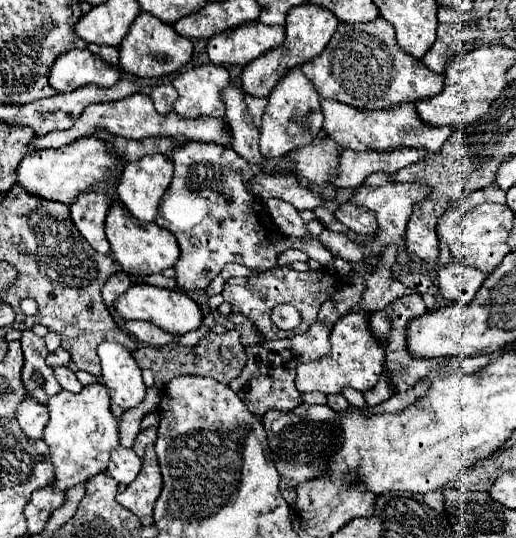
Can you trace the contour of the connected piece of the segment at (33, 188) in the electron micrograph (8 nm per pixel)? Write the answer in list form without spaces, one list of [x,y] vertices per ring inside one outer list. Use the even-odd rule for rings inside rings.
[[[80,138],[74,144],[66,144],[62,148],[36,150],[36,154],[28,154],[28,158],[24,158],[24,162],[20,162],[16,168],[16,184],[24,186],[28,194],[72,204],[80,192],[104,180],[104,170],[108,168],[122,172],[124,162],[110,150],[110,146],[106,146],[106,142],[98,138]]]

